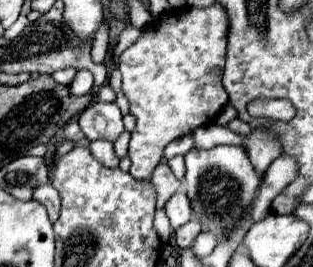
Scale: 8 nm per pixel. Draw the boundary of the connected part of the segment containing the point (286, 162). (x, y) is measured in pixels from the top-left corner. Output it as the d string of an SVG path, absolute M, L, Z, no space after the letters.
M278 157L266 171L264 183L259 189L257 202L253 204L253 220L262 221L270 213L271 202L294 177L296 177L296 161L292 157Z

